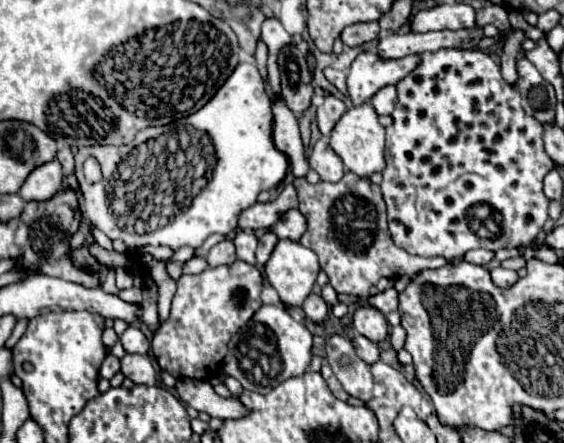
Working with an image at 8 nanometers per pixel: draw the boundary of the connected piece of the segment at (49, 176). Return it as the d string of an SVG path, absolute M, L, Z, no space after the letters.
M53 159L53 161L47 161L47 163L35 167L29 173L23 187L19 189L19 195L23 201L27 201L27 199L49 199L51 195L55 195L55 191L59 191L61 181L63 181L61 165L57 159Z

